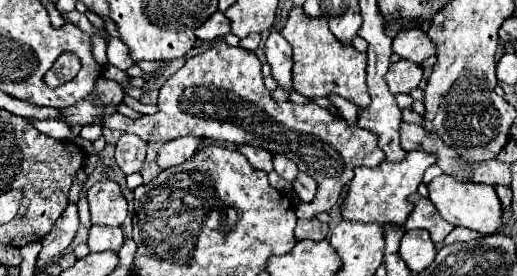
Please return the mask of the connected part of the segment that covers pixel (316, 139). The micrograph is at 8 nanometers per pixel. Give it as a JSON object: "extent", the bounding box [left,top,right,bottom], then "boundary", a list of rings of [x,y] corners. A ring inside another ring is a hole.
{"extent":[99,40,383,218],"boundary":[[[215,40],[209,50],[189,58],[163,84],[157,106],[159,112],[153,116],[131,120],[123,114],[113,114],[107,120],[99,120],[99,124],[137,134],[145,142],[169,142],[195,134],[235,146],[249,144],[271,154],[285,154],[301,172],[317,182],[315,200],[299,204],[295,210],[297,218],[313,218],[319,212],[327,212],[351,182],[355,168],[375,168],[383,160],[383,152],[379,152],[371,132],[363,132],[359,126],[351,128],[315,102],[277,102],[263,84],[259,58],[241,46],[229,46],[225,40]]]}

